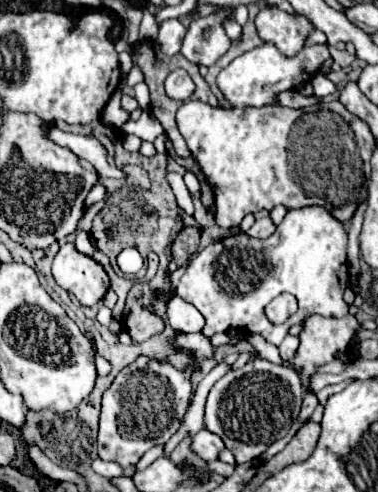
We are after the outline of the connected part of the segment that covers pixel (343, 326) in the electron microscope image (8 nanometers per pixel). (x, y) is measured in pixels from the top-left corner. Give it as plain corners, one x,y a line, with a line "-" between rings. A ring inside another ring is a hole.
309,315
305,321
303,321
303,329
299,333
299,339
301,339
301,345
293,357
293,365
295,369
299,371
299,377
301,377
301,383
303,383
303,407
301,407
301,413
299,413
299,419
305,423
309,421
313,409
319,405
319,399
313,391
309,391
309,379
317,373
317,367
321,365
327,365
331,363
333,359
337,359
341,353
347,353
347,347
349,347
349,341
355,333
355,329
359,327
357,319
353,315
345,315
341,319
335,319
335,317
321,317
321,315

